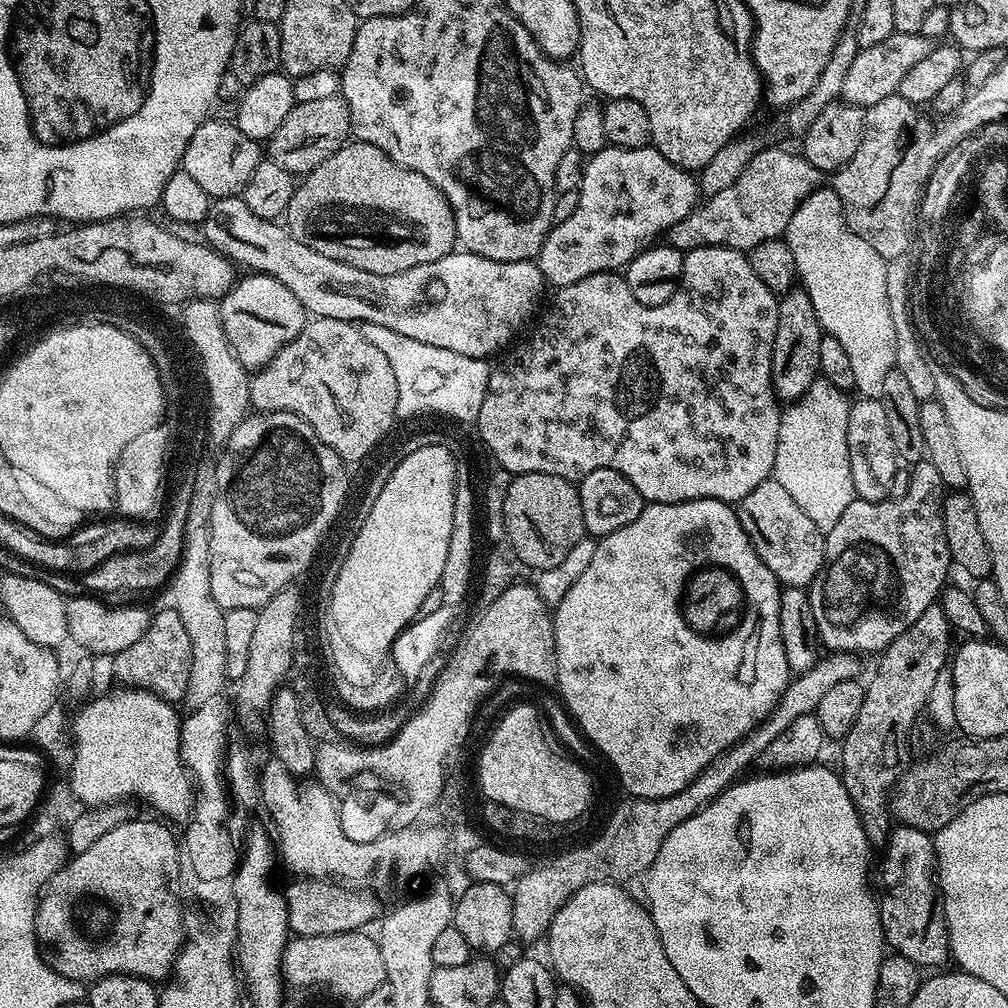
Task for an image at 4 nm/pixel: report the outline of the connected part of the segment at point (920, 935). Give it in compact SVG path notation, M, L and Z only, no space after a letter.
M900 824L889 831L882 852L884 861L880 864L878 903L887 947L910 958L910 962L919 964L921 969L939 969L939 964L949 959L950 947L944 900L938 887L933 837L908 824Z

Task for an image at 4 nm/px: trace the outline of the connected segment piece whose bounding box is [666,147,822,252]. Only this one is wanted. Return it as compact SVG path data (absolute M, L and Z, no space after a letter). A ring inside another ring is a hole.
M765 148L755 153L732 186L709 195L706 204L701 203L691 215L671 227L666 242L683 252L708 247L748 252L764 241L783 237L794 210L821 185L822 174L801 153L794 154L784 148Z

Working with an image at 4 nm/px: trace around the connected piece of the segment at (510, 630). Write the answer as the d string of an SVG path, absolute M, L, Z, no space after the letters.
M513 582L509 585L498 599L483 609L484 613L468 629L463 629L459 637L460 645L454 650L451 649L452 657L449 658L448 665L446 660L439 669L440 677L437 678L428 701L411 713L388 743L375 746L349 746L344 742L324 745L321 743L317 747L314 776L329 792L335 794L343 805L340 808L340 825L346 838L354 838L354 842L374 842L389 832L405 828L414 820L416 812L436 796L437 788L440 787L440 763L444 759L444 753L453 745L457 736L462 736L462 730L470 722L470 713L476 701L488 696L497 687L498 681L504 678L499 676L513 672L513 677L525 681L532 680L549 685L555 681L557 662L553 615L535 585L520 583Z

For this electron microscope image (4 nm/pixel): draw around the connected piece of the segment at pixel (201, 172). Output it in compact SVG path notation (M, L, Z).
M209 118L198 130L194 130L194 138L190 138L190 146L186 146L186 154L182 161L182 170L206 190L209 198L216 196L232 196L243 193L250 174L254 174L256 165L262 159L262 148L255 140L251 140L235 123Z

